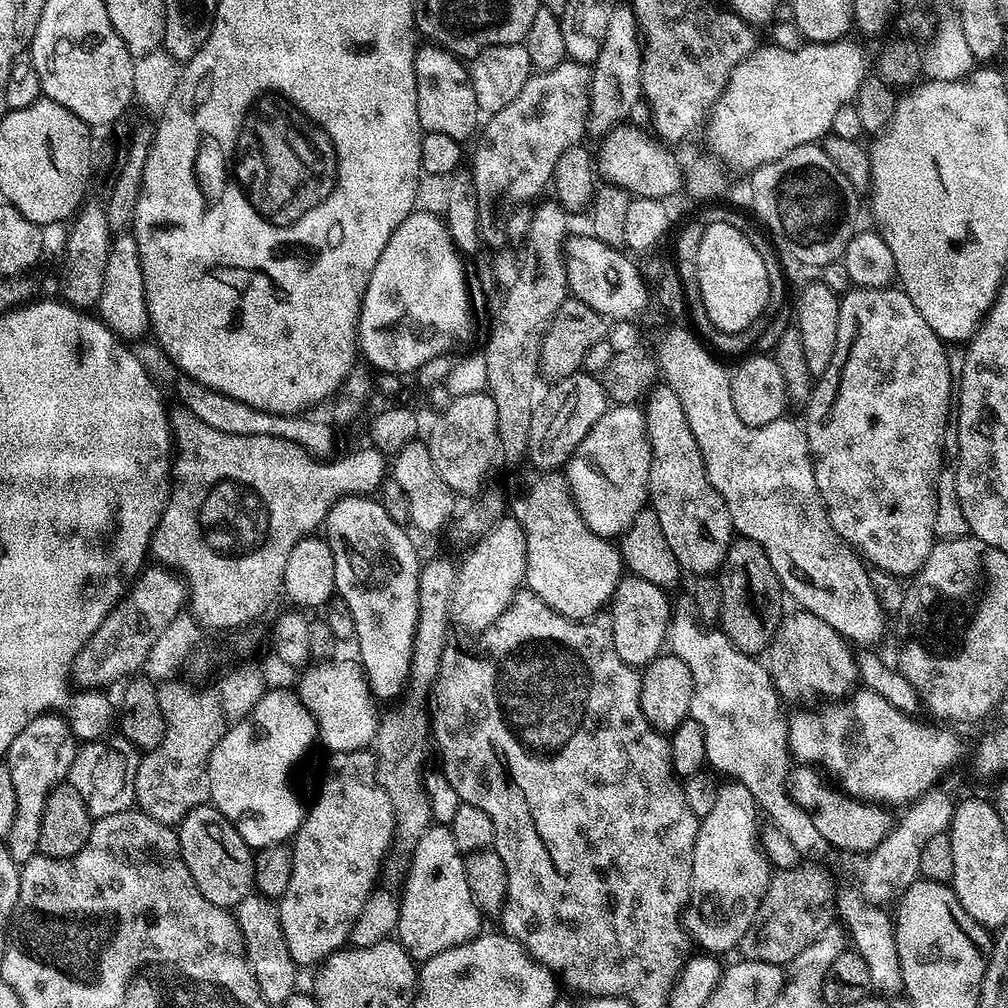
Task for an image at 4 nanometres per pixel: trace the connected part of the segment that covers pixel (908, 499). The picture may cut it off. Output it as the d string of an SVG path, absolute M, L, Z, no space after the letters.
M889 286L885 288L860 288L853 287L840 296L840 311L845 317L856 320L856 337L848 348L848 357L840 368L840 381L836 384L836 397L832 400L832 409L828 412L828 421L815 433L809 435L808 447L812 450L812 465L814 466L814 478L818 482L820 497L828 511L830 522L834 530L846 543L851 544L861 557L873 569L889 572L892 576L912 578L919 573L920 568L928 561L928 555L932 545L937 543L935 534L936 516L936 477L942 469L940 462L940 443L944 440L944 427L950 424L950 409L954 404L954 381L950 374L949 351L945 341L941 340L930 326L926 326L926 318L918 314L914 302L899 287Z

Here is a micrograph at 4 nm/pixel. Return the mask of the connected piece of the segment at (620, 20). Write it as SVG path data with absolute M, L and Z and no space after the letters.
M613 7L610 26L606 26L606 38L602 50L598 50L596 63L591 65L592 90L588 97L589 137L603 138L613 127L625 123L636 111L642 100L640 75L642 74L642 37L638 31L636 15L631 7Z

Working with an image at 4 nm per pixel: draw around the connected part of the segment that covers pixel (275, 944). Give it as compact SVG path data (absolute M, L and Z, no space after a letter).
M253 894L242 898L242 902L237 904L234 909L234 915L244 939L244 949L248 955L248 961L254 970L254 978L258 982L266 1002L270 1006L282 1006L297 991L296 972L298 972L298 966L290 958L290 950L286 946L286 938L282 934L282 922L280 921L280 910L277 901L266 896Z

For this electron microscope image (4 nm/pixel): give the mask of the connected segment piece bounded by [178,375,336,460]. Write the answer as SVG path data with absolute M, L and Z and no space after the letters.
M183 375L180 378L180 390L178 396L181 405L190 410L195 417L202 422L226 434L242 434L243 436L268 436L282 438L284 441L301 445L316 459L329 459L336 446L335 427L327 420L318 420L297 414L294 416L274 415L273 412L260 411L256 407L248 406L244 402L230 398L221 392L202 386L197 380Z

